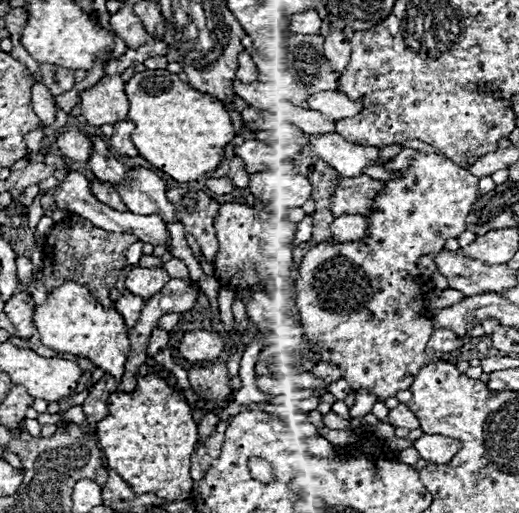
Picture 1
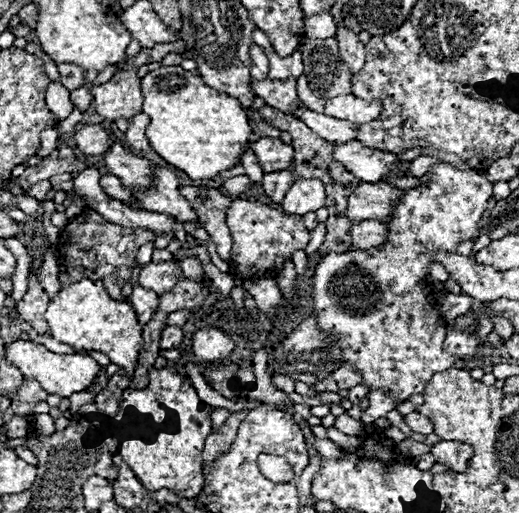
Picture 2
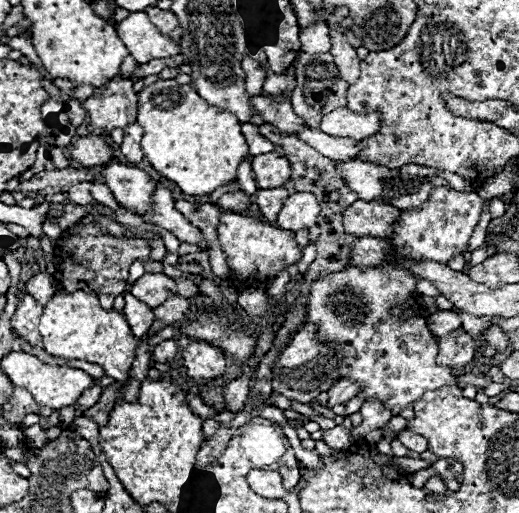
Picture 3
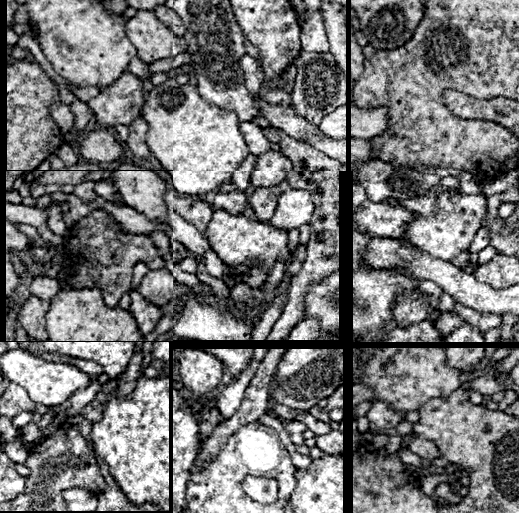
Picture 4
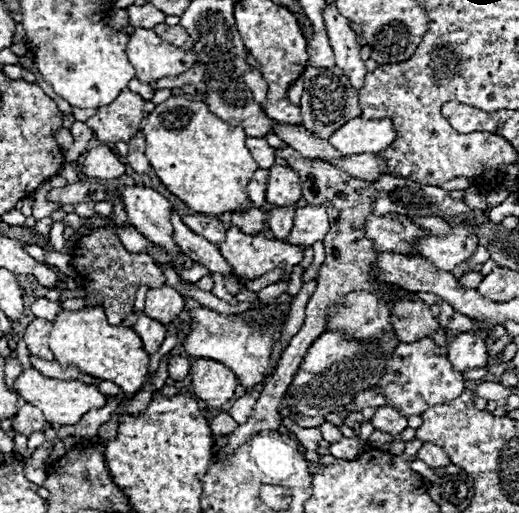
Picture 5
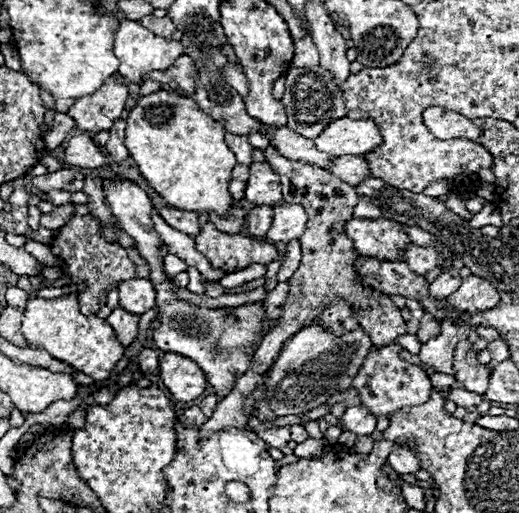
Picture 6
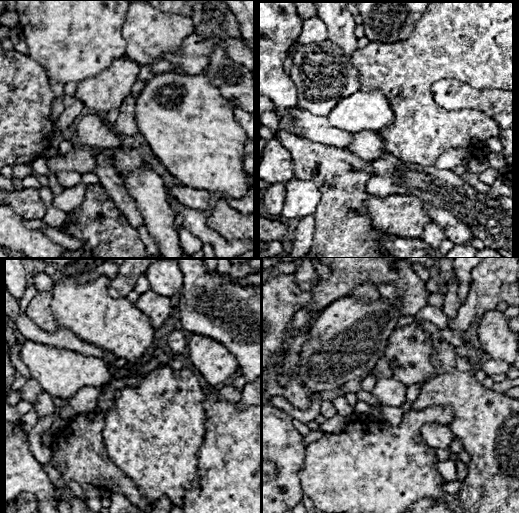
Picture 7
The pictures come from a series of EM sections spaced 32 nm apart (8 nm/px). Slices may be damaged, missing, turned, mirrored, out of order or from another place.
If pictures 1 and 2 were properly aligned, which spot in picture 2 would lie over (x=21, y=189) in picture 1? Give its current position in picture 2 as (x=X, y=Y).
(x=35, y=185)

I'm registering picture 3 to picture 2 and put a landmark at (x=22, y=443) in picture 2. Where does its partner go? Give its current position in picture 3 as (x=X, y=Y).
(x=13, y=455)

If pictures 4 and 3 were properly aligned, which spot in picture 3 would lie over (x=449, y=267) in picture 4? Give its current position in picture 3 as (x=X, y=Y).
(x=442, y=268)

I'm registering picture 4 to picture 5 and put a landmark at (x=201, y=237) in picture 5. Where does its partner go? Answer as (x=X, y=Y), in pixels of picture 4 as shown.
(x=186, y=219)

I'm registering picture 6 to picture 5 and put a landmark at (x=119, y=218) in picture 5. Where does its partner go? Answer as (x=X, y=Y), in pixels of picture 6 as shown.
(x=96, y=209)

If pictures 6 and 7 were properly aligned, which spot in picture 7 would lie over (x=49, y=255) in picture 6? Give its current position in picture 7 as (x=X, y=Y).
(x=62, y=237)

